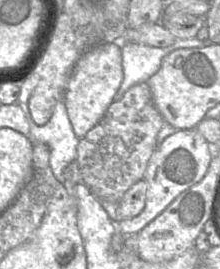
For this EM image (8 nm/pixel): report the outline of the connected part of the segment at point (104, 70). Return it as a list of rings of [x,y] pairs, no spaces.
[[[102,42],[86,51],[69,77],[63,102],[75,135],[81,139],[104,116],[123,80],[120,42]]]

